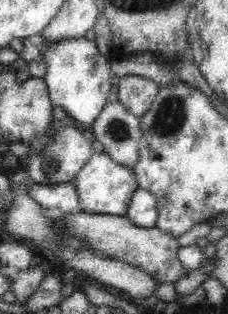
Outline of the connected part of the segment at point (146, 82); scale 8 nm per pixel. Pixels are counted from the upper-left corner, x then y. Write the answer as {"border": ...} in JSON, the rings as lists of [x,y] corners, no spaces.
{"border":[[[128,74],[118,82],[118,99],[129,112],[140,117],[155,102],[160,86],[153,80]]]}

